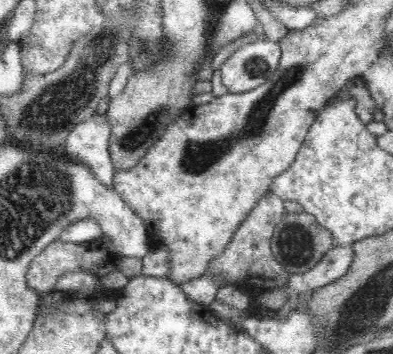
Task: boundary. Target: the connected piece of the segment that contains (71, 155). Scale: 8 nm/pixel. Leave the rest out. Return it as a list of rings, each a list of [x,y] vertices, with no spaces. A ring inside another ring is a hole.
[[[94,114],[91,118],[88,118],[88,120],[80,122],[80,125],[72,130],[66,142],[62,145],[61,152],[65,153],[68,159],[87,166],[102,184],[110,187],[113,184],[113,177],[116,174],[112,166],[112,159],[109,155],[110,137],[111,126],[108,124],[107,116],[105,116],[105,114],[95,116]]]

